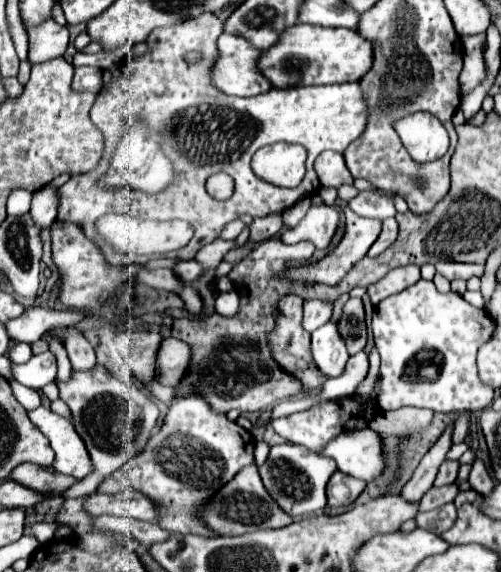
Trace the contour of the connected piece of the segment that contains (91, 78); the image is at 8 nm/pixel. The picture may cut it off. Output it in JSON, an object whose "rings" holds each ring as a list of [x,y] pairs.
{"rings":[[[74,67],[72,87],[74,87],[74,91],[98,93],[102,89],[102,69],[98,69],[98,67]]]}

